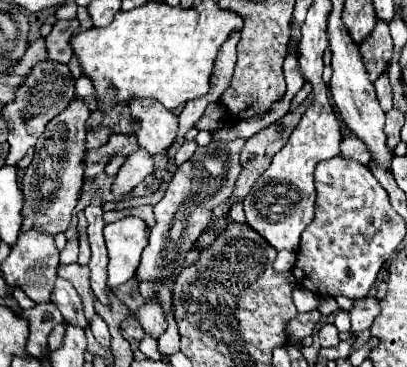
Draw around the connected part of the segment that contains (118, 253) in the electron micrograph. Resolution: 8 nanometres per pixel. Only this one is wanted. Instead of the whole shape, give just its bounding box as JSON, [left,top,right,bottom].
[103,217,149,289]

